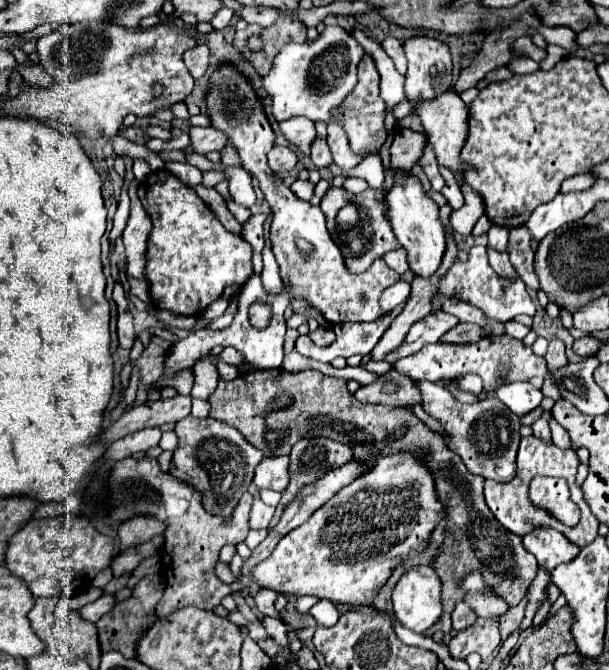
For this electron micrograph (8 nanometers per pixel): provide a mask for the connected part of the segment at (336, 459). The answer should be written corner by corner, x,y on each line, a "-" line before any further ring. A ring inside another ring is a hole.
310,438
296,442
290,452
290,486
282,492
280,504
286,506
302,486
316,482
328,470
344,466
352,456
352,448
336,440

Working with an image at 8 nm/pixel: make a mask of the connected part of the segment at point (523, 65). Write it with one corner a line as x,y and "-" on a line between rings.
514,58
508,66
516,74
532,74
538,70
538,62
534,62
532,58

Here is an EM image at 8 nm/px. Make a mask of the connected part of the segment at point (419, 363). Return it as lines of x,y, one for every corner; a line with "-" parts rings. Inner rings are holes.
508,334
506,336
486,336
480,342
466,344
466,346
464,344
456,346
456,344
436,342
436,344
424,346
416,354
412,354
410,358
398,360
394,364
394,368
400,374
406,374
406,376
410,376
414,380
428,380
428,382
440,382
444,378
458,378
458,376
464,376
468,372
474,372
484,380
484,390
488,392
488,396
492,396
494,388
498,388
504,382
530,380
534,376
544,378
548,374
546,360
542,356
536,356
532,352
532,348
524,346
520,340
516,340
516,338
508,336
-
502,366
504,366
504,372
506,372
506,380
496,378
498,372
502,370

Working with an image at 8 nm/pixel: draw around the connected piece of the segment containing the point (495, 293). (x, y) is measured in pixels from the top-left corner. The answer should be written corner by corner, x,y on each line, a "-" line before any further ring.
474,246
470,250
468,262
460,262
460,260
454,262
454,266
442,278
438,294
444,298
464,300
464,302
480,308
486,316
496,318
500,322
510,322
518,314
528,314
528,316
536,314
536,304
532,302
530,294
526,292
526,286
522,284
522,280
506,282
504,278
498,278
498,274
494,274
492,266
488,264
488,248
486,246

